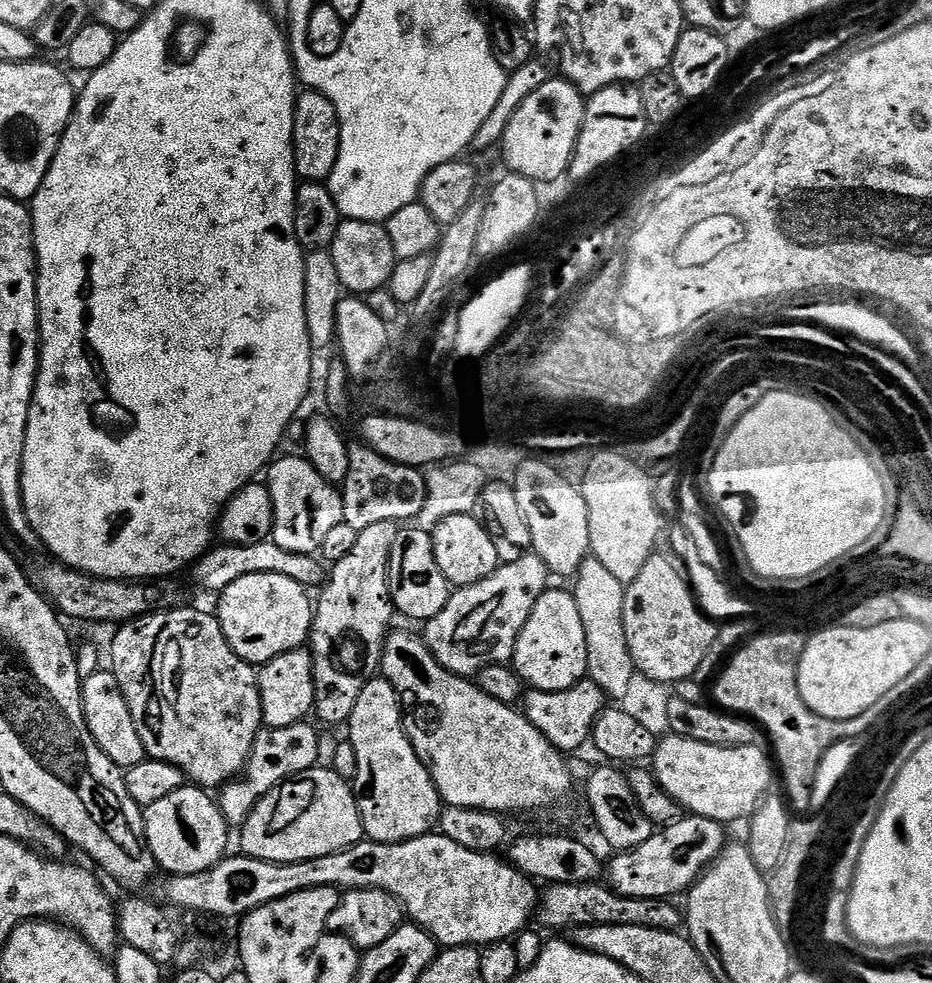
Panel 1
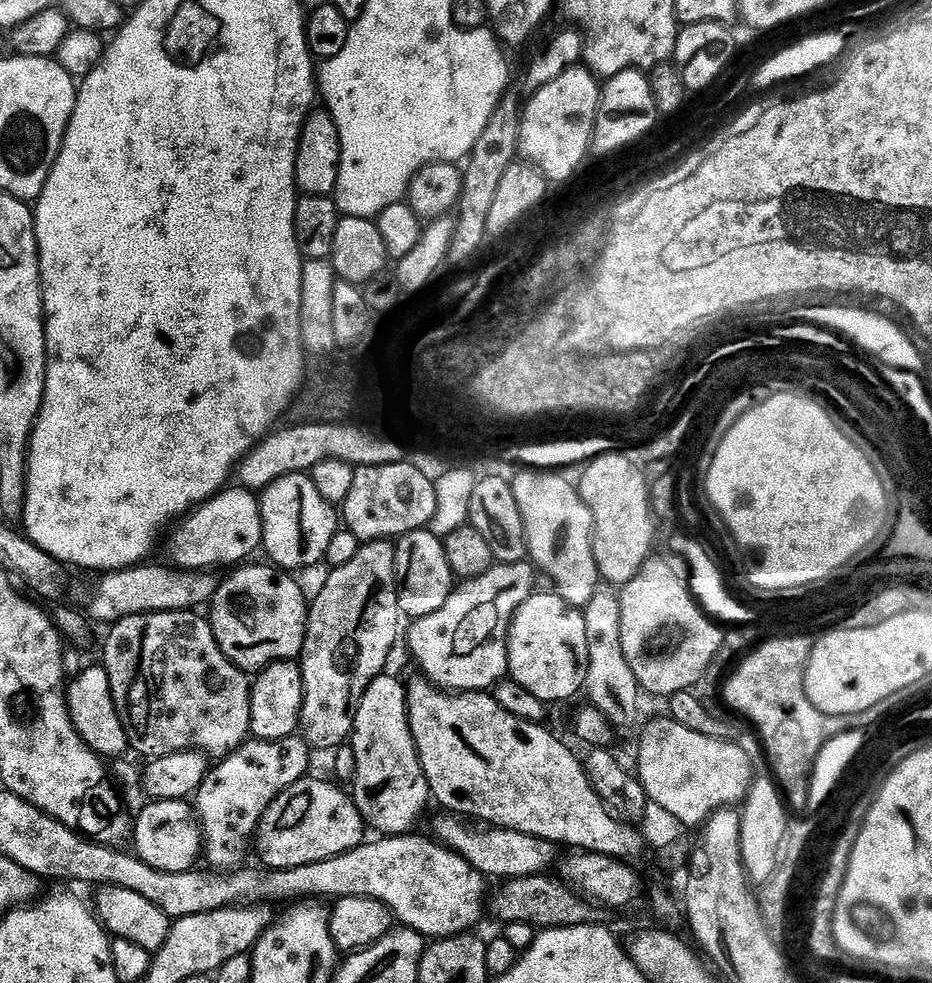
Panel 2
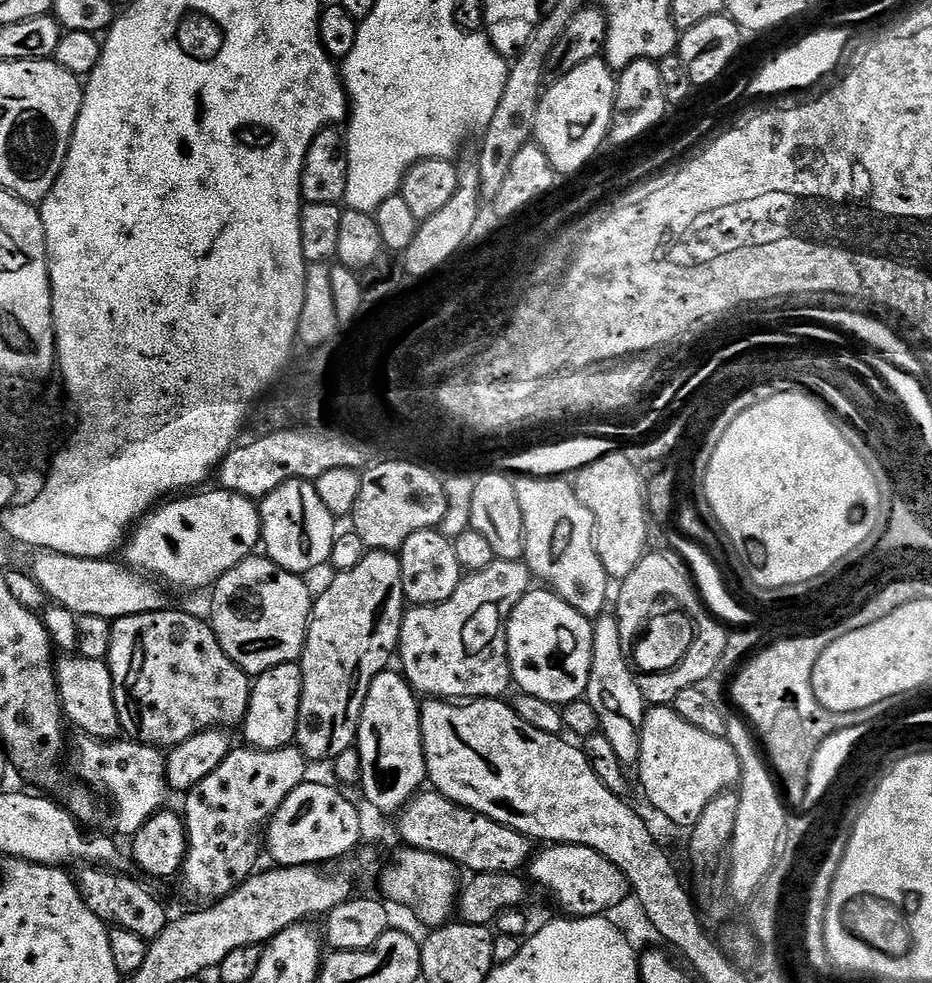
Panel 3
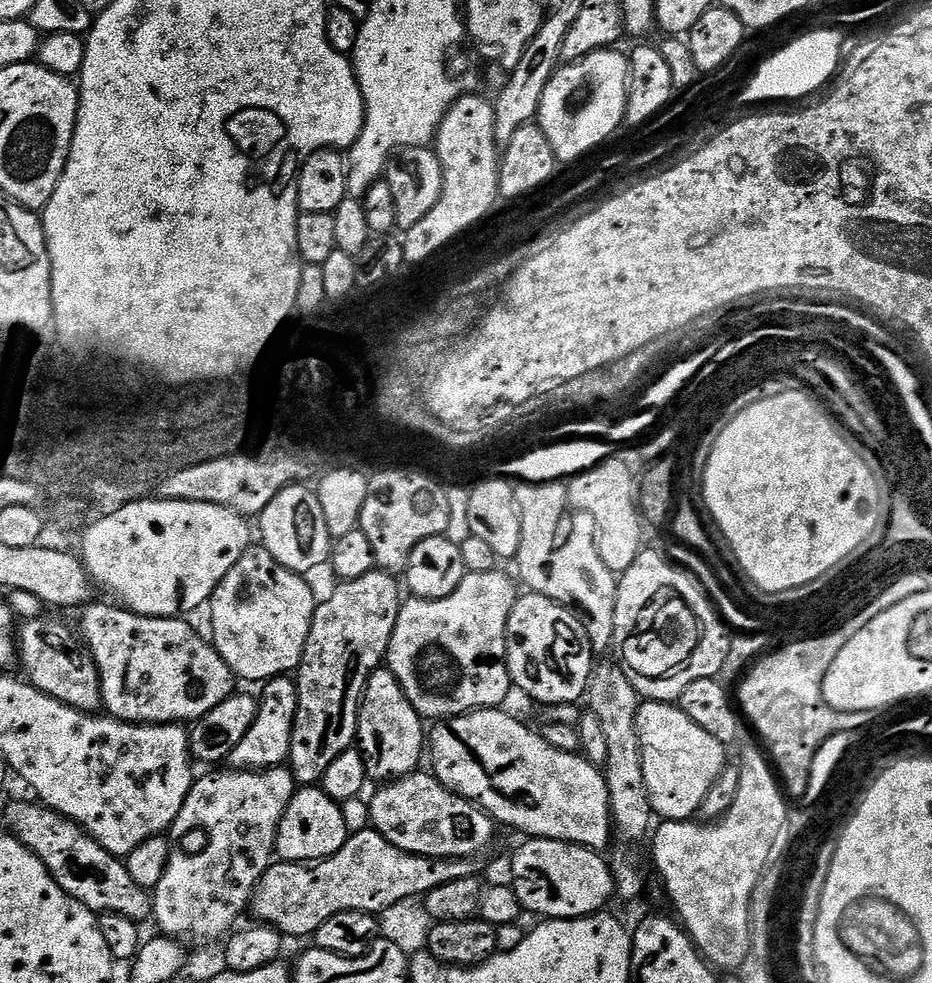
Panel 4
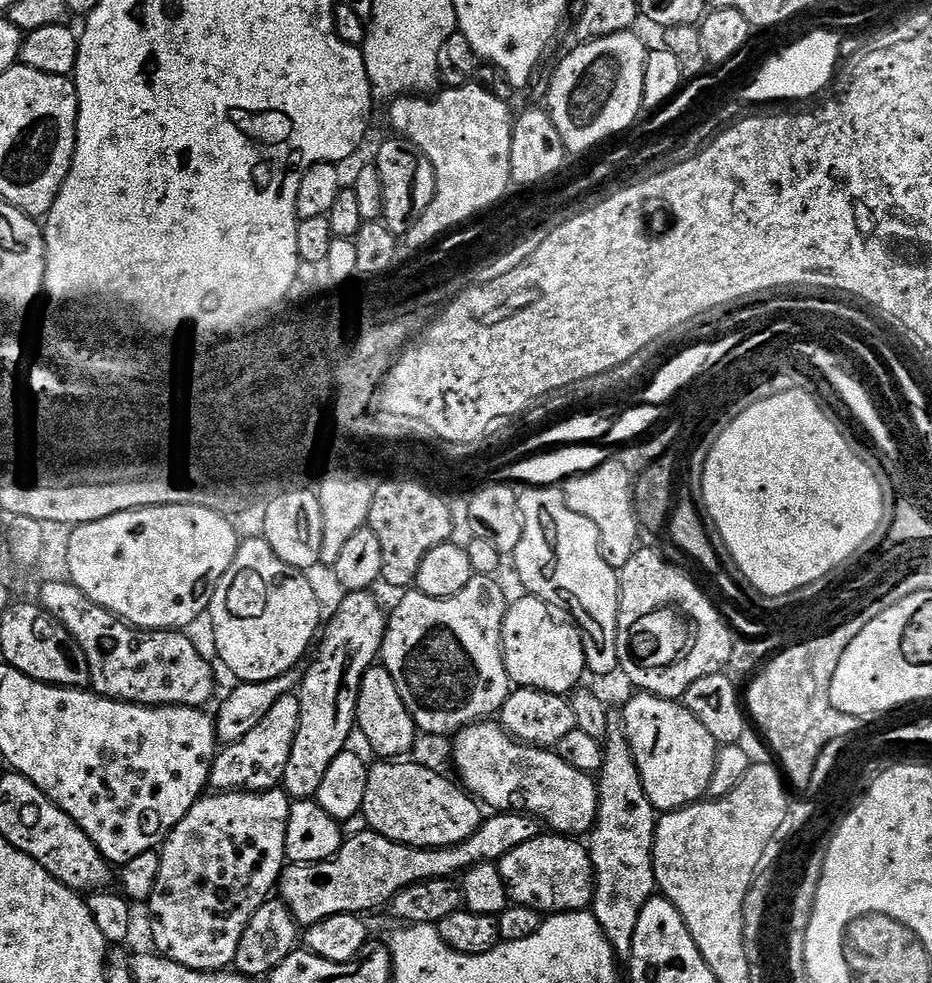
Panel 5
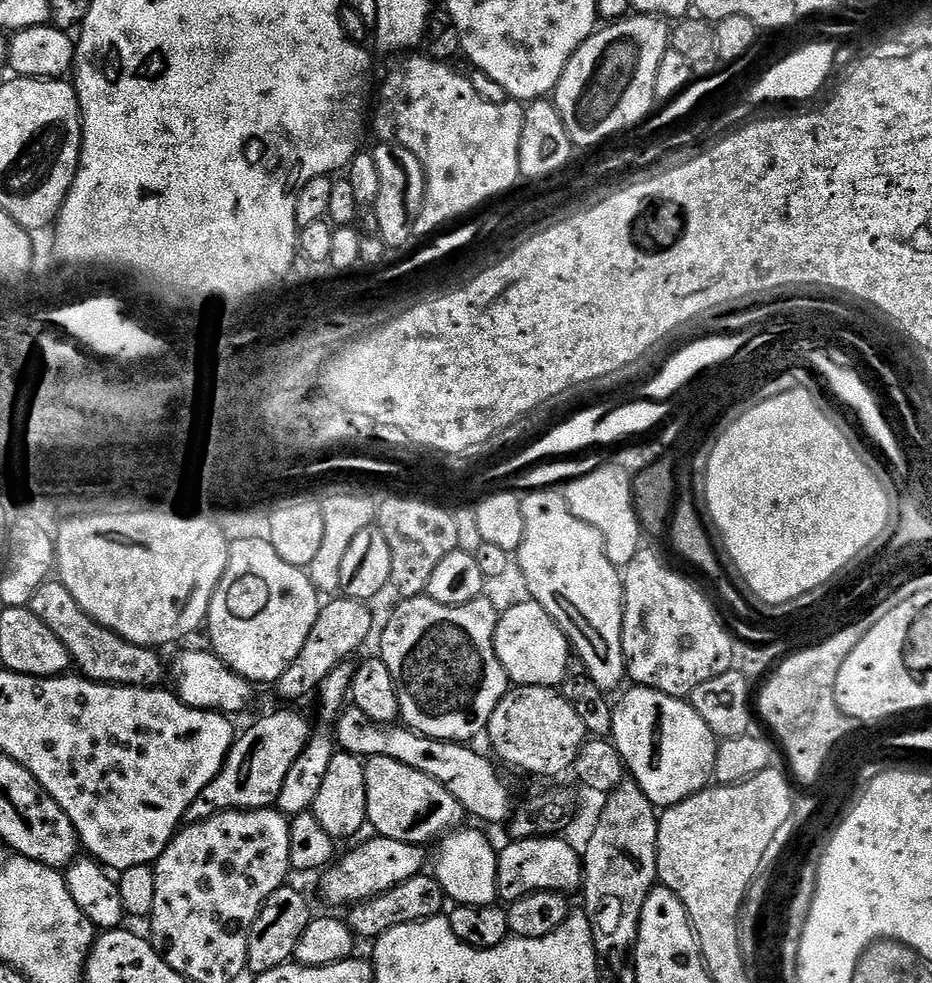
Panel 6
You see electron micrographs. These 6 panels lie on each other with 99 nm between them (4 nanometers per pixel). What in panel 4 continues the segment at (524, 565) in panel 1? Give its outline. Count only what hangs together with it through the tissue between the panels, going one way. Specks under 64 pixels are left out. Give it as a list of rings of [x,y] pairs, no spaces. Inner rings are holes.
[[[497,570],[495,572],[487,572],[486,574],[467,573],[462,578],[458,590],[454,590],[454,594],[450,594],[446,598],[438,598],[437,600],[408,598],[401,603],[398,622],[394,626],[394,634],[390,638],[386,666],[394,674],[394,678],[398,678],[398,682],[406,694],[406,698],[410,698],[410,706],[414,706],[414,710],[425,721],[439,722],[441,720],[451,720],[453,716],[465,716],[468,712],[477,712],[479,708],[500,708],[501,705],[503,705],[502,702],[507,698],[508,691],[513,691],[514,688],[512,676],[508,673],[506,626],[508,625],[508,619],[510,618],[512,608],[516,604],[517,599],[518,591],[516,592],[515,586],[512,585],[511,578],[508,577],[503,570]]]

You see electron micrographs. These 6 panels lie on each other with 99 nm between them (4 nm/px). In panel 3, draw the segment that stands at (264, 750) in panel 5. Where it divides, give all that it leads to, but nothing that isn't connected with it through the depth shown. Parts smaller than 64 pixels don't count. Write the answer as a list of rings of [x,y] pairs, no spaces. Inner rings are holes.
[[[299,663],[283,664],[266,670],[255,677],[248,698],[248,712],[244,715],[243,743],[258,750],[278,750],[295,741],[298,710],[302,702],[302,670]]]

